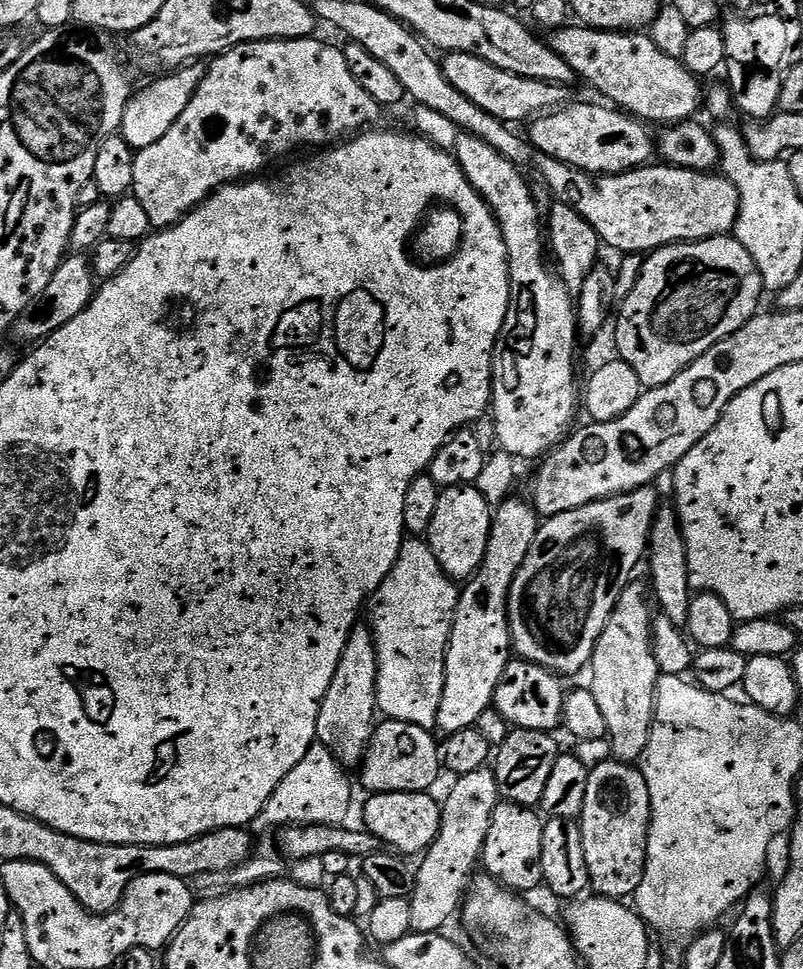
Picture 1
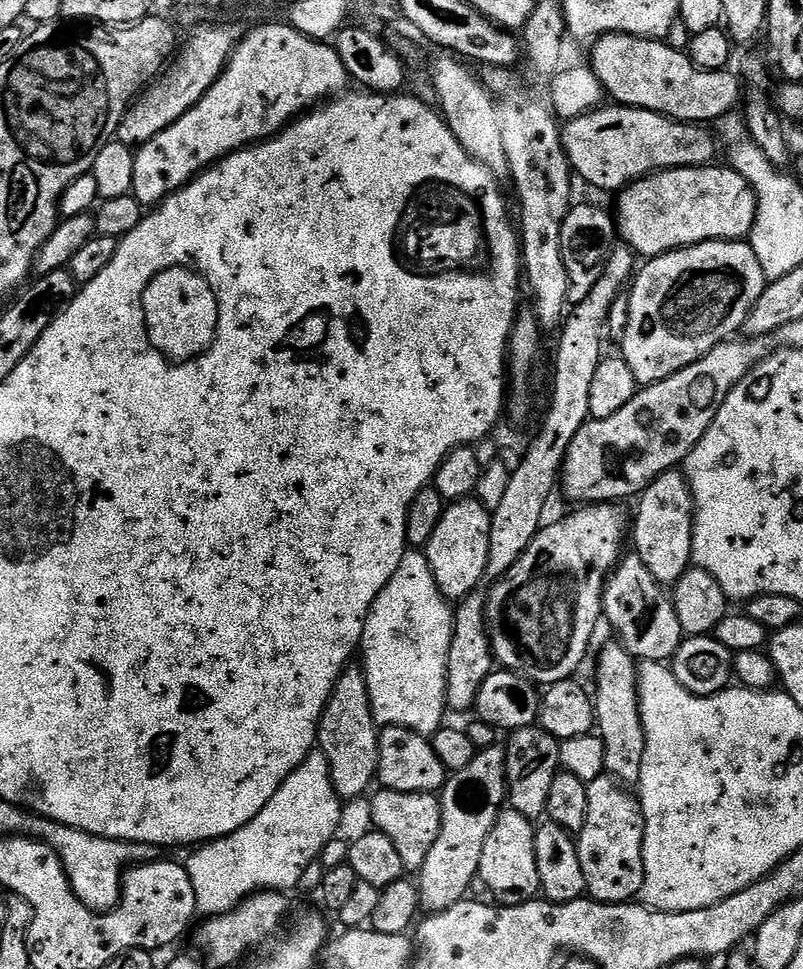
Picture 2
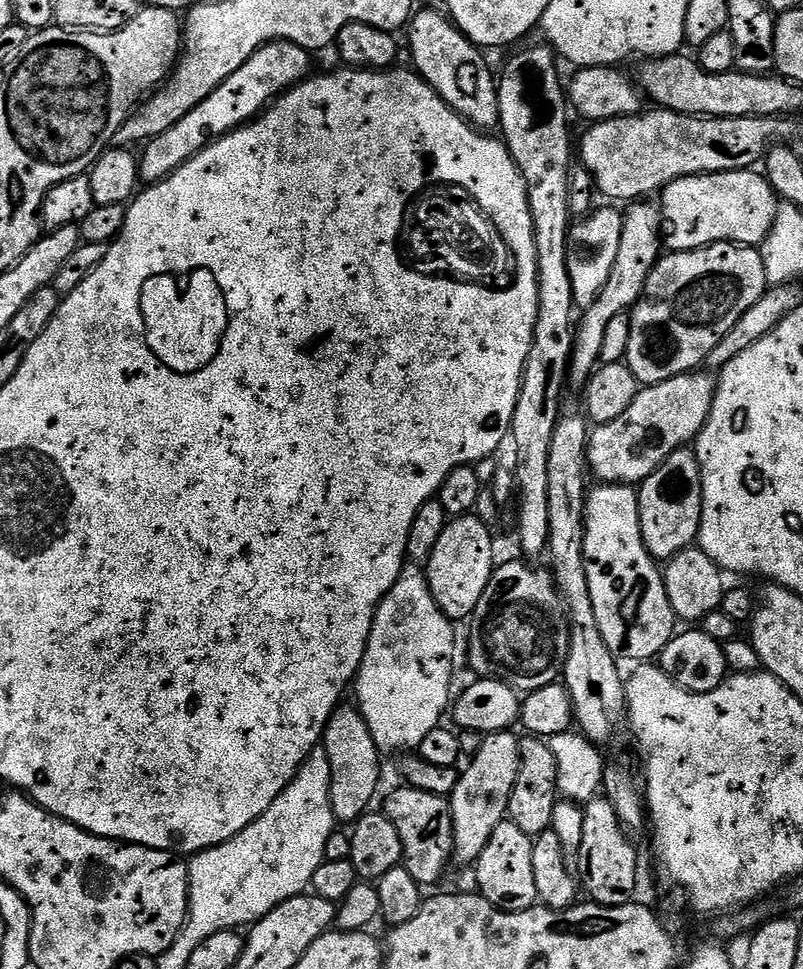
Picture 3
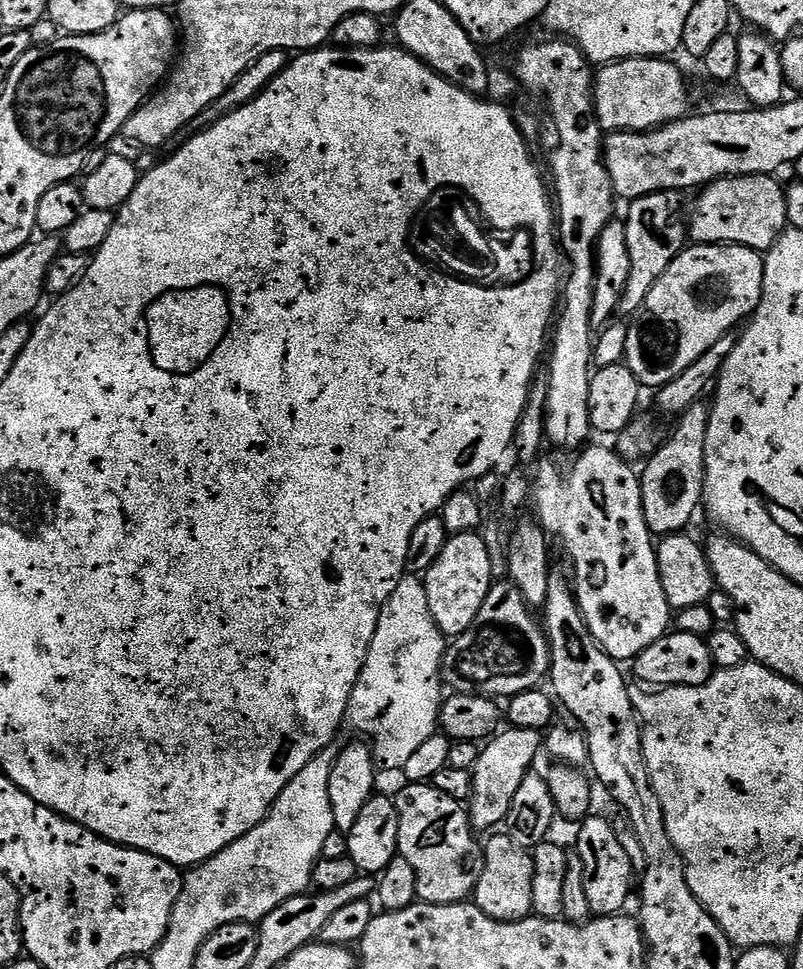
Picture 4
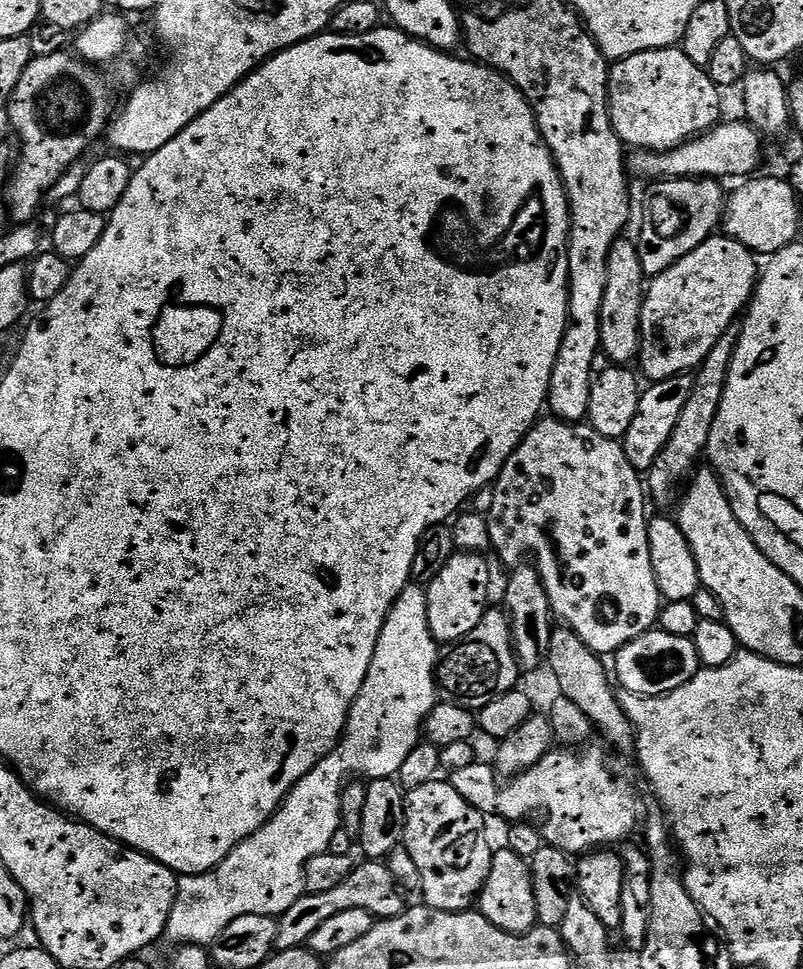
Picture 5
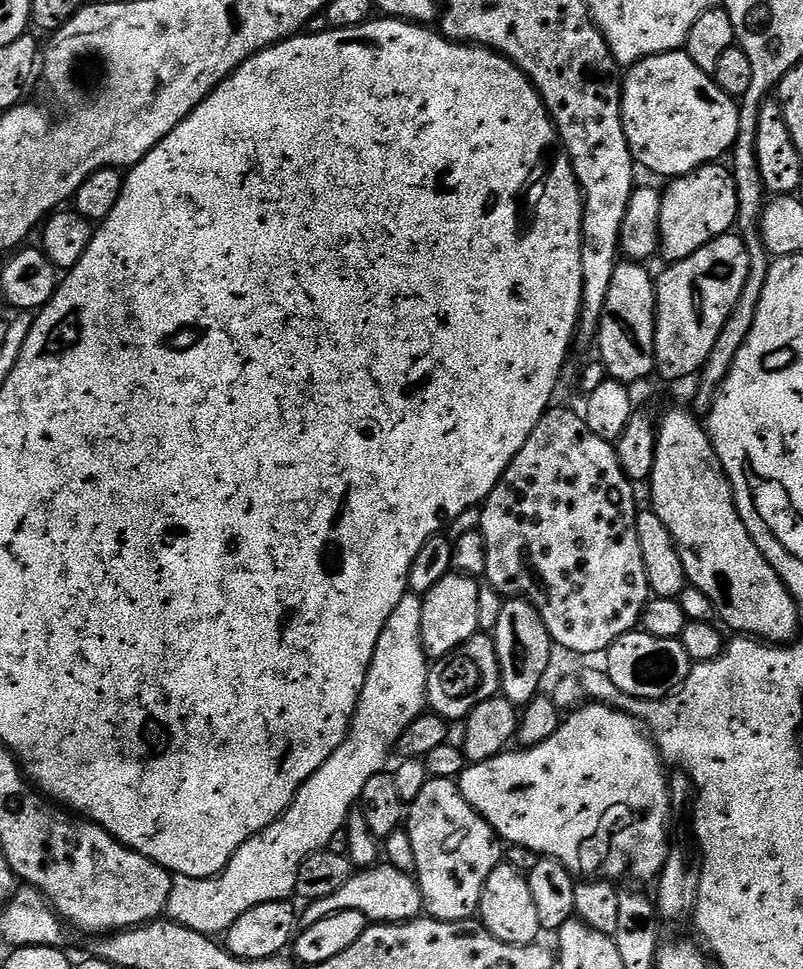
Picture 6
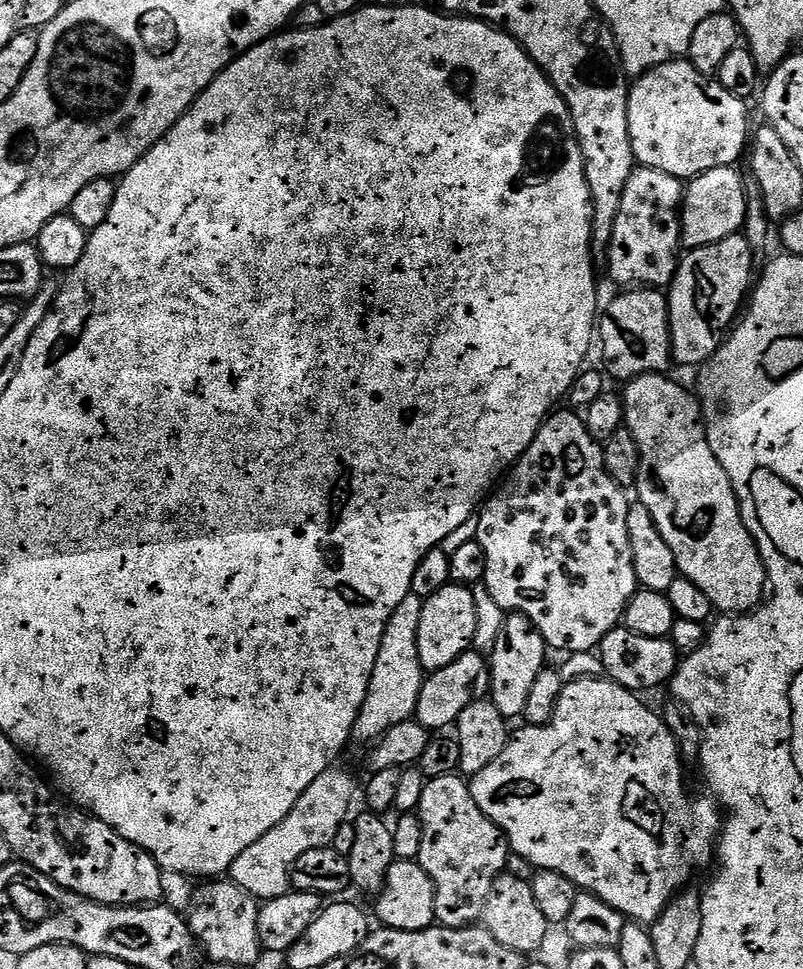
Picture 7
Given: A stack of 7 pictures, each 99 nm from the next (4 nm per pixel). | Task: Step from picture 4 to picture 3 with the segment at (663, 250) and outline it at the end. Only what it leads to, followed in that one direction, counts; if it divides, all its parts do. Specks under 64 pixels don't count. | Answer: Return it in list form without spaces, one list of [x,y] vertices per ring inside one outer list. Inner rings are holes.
[[[636,202],[632,209],[624,212],[622,226],[622,243],[618,246],[618,258],[614,258],[614,270],[610,270],[610,278],[606,286],[602,286],[602,294],[598,294],[598,302],[594,306],[583,309],[581,318],[575,325],[576,340],[572,343],[572,362],[568,366],[567,383],[579,390],[587,389],[588,381],[601,363],[602,342],[605,340],[606,326],[619,315],[627,313],[644,292],[646,282],[654,270],[657,260],[662,255],[662,221],[658,208],[652,202]]]

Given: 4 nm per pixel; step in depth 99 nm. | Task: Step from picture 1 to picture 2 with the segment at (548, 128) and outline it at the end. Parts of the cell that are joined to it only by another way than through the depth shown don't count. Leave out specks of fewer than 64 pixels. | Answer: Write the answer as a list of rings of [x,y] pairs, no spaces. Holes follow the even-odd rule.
[[[601,106],[592,112],[582,114],[578,118],[567,121],[563,125],[562,135],[564,149],[568,155],[568,162],[572,165],[573,173],[580,176],[588,184],[601,188],[604,192],[619,193],[621,190],[641,180],[644,176],[650,176],[653,172],[662,172],[666,168],[698,168],[713,163],[718,149],[718,141],[707,127],[700,124],[683,124],[680,120],[671,120],[650,110],[641,108],[626,108],[623,106]]]

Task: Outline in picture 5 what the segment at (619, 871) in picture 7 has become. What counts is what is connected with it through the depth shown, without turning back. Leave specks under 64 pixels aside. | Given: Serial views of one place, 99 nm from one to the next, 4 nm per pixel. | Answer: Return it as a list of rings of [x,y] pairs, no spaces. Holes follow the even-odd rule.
[[[591,748],[548,752],[542,762],[507,782],[498,779],[491,763],[477,762],[451,773],[450,783],[479,812],[493,812],[507,822],[527,821],[534,818],[532,816],[541,816],[544,819],[542,837],[545,845],[569,854],[604,850],[627,841],[635,828],[637,831],[636,796],[608,769],[607,758],[598,749]]]

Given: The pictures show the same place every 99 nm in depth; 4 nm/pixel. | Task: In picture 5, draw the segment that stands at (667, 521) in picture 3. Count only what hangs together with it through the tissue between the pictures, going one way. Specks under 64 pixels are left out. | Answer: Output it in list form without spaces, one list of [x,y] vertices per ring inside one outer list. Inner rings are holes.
[[[736,324],[732,325],[715,343],[713,350],[710,350],[710,354],[696,370],[690,397],[686,400],[685,409],[679,415],[677,425],[674,426],[674,433],[663,448],[662,454],[655,460],[655,466],[649,469],[646,476],[646,490],[651,503],[653,500],[660,507],[657,509],[668,510],[664,508],[671,505],[673,507],[677,503],[680,487],[695,469],[696,459],[707,449],[710,430],[714,424],[714,418],[717,417],[718,406],[721,405],[725,383],[728,381],[729,367],[732,365],[733,352],[739,339],[740,327]]]

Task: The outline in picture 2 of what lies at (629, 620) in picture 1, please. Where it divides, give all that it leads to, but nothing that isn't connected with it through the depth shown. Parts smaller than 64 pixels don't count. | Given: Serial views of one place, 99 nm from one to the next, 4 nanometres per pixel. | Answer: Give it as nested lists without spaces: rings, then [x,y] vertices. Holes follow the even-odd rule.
[[[611,642],[600,652],[600,665],[596,668],[596,692],[594,688],[594,703],[596,705],[596,726],[601,742],[605,746],[604,772],[613,780],[620,781],[625,786],[639,785],[642,774],[642,754],[646,750],[644,727],[640,717],[640,685],[638,683],[638,664],[631,654],[619,642]]]

